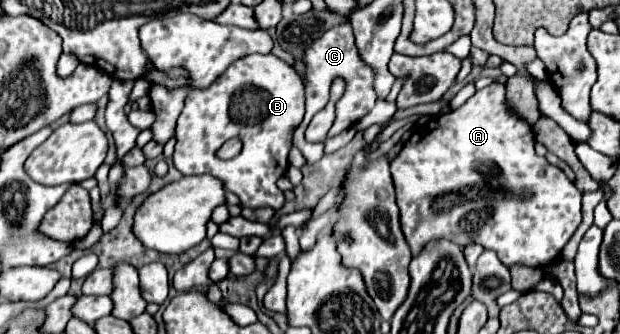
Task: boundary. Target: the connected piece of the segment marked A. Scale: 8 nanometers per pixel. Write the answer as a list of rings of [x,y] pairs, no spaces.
[[[491,84],[483,90],[477,90],[473,98],[469,98],[463,106],[459,106],[457,110],[445,112],[439,118],[429,120],[427,124],[419,126],[411,138],[405,142],[403,150],[397,154],[397,158],[391,162],[391,176],[393,176],[393,184],[395,184],[395,194],[397,194],[397,206],[401,210],[401,228],[403,234],[411,246],[413,256],[419,254],[419,250],[435,238],[447,238],[459,246],[467,246],[467,244],[481,244],[483,248],[495,250],[499,260],[511,268],[515,264],[523,264],[523,266],[531,266],[531,268],[547,268],[551,264],[555,264],[555,260],[561,258],[561,250],[565,248],[565,244],[571,240],[571,236],[575,234],[577,226],[581,224],[581,192],[575,188],[575,184],[553,164],[549,164],[543,156],[535,154],[535,132],[533,126],[521,118],[521,114],[517,114],[509,104],[507,104],[507,96],[505,96],[505,84]]]

